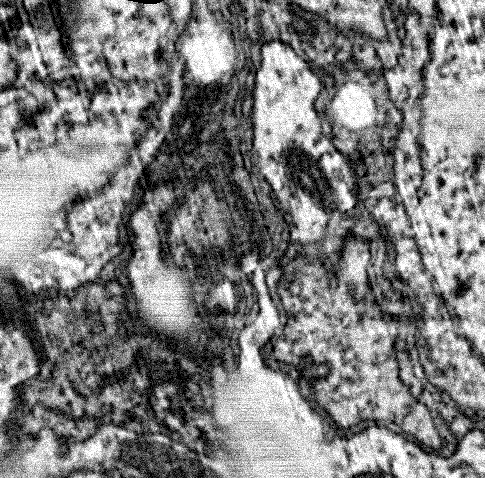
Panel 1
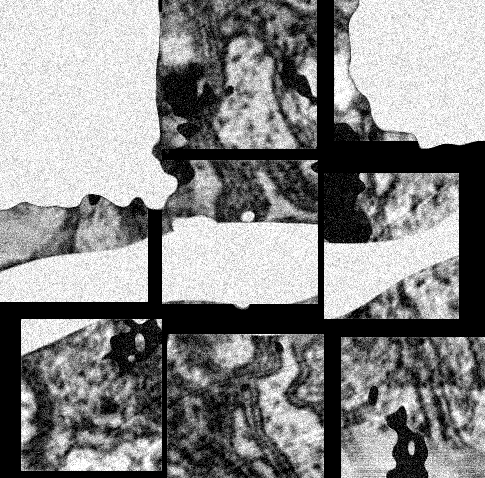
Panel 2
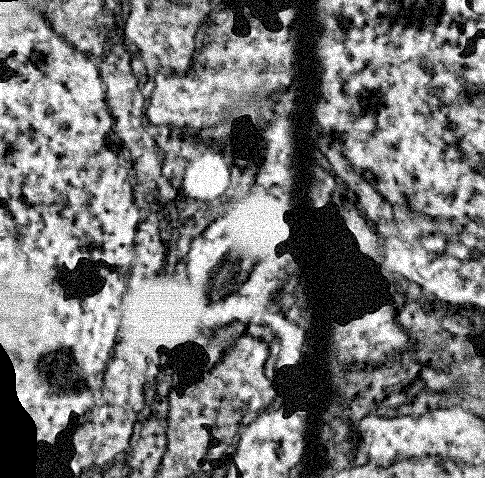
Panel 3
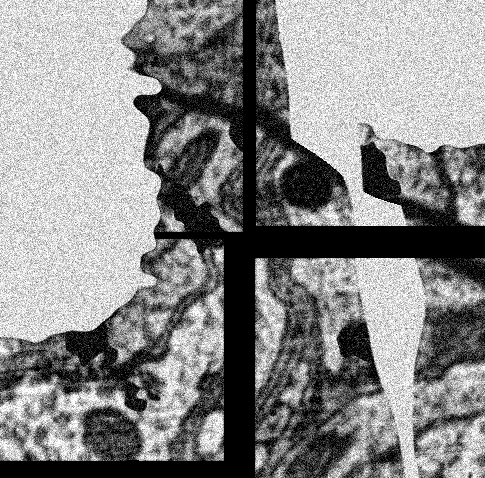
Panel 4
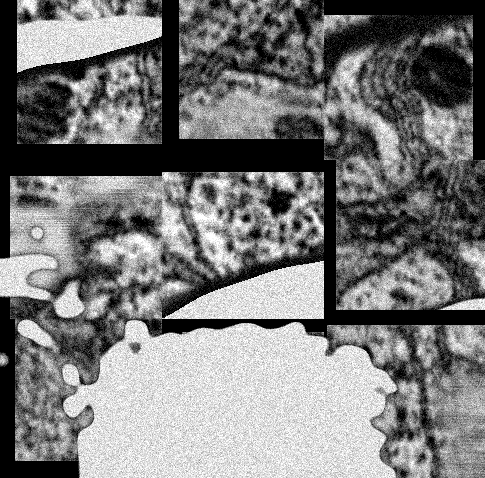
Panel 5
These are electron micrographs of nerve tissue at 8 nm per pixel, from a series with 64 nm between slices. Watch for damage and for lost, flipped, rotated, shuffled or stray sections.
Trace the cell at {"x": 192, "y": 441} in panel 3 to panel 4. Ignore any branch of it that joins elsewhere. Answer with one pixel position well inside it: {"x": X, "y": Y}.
{"x": 147, "y": 299}

